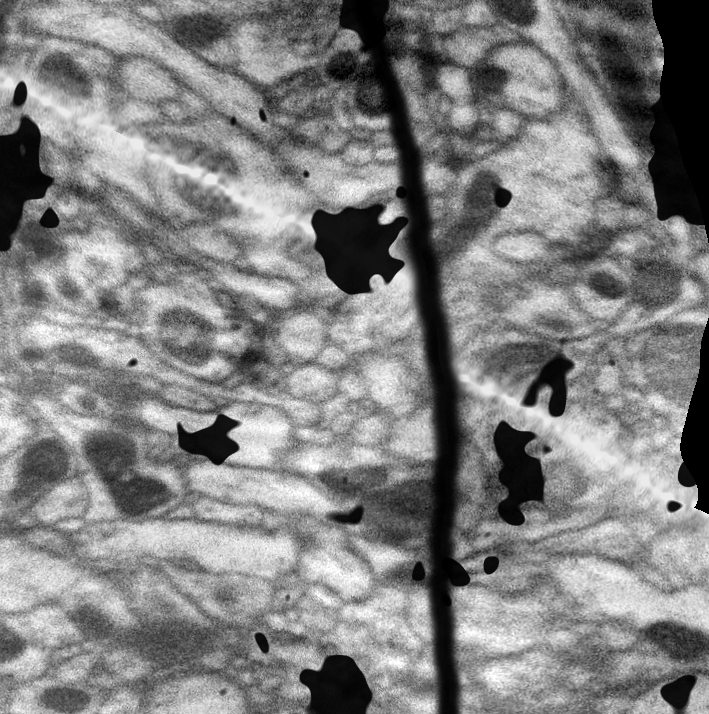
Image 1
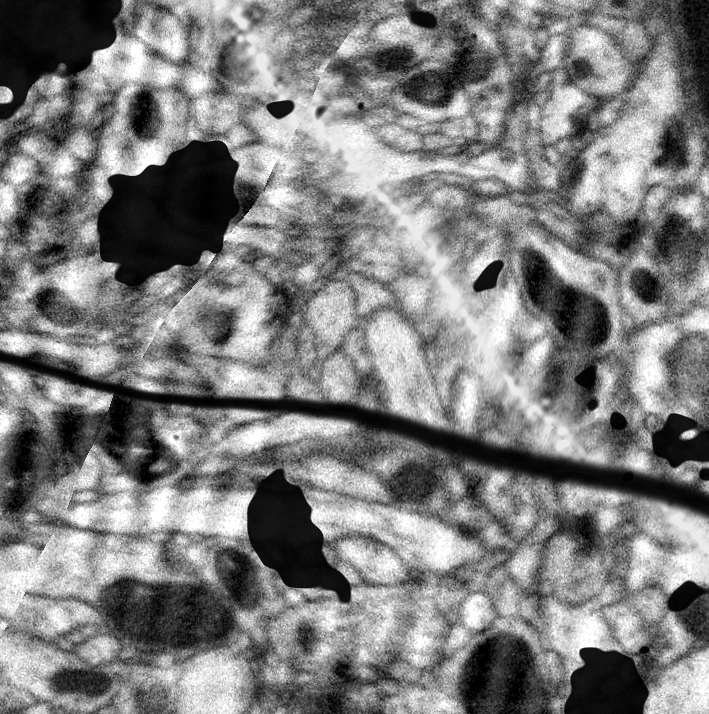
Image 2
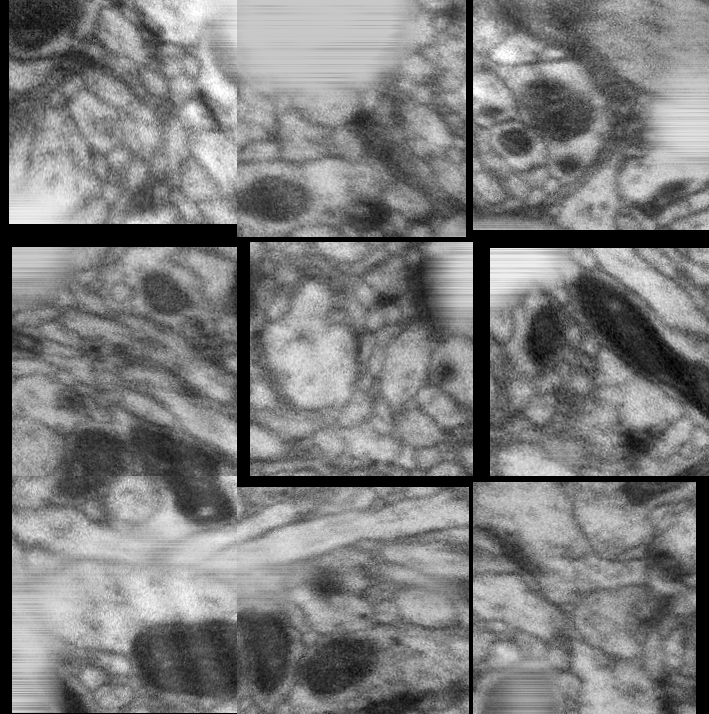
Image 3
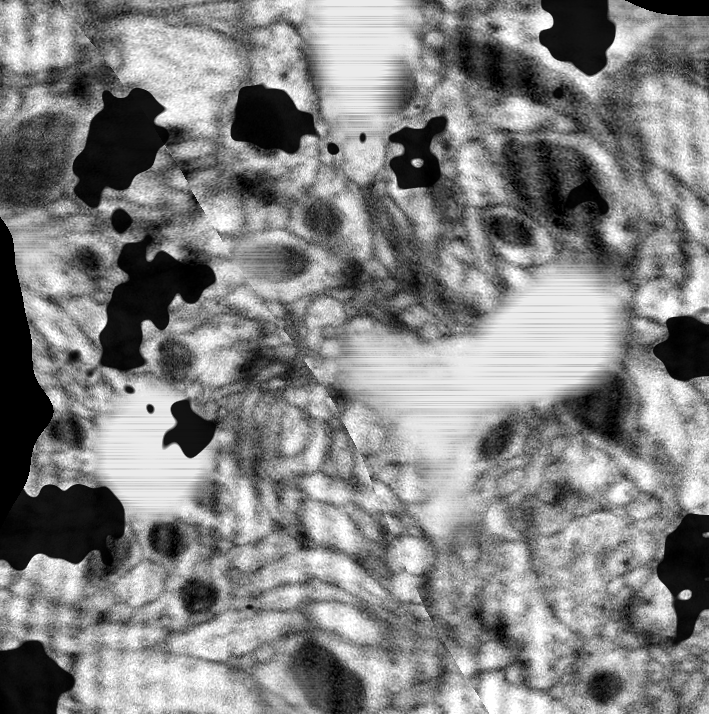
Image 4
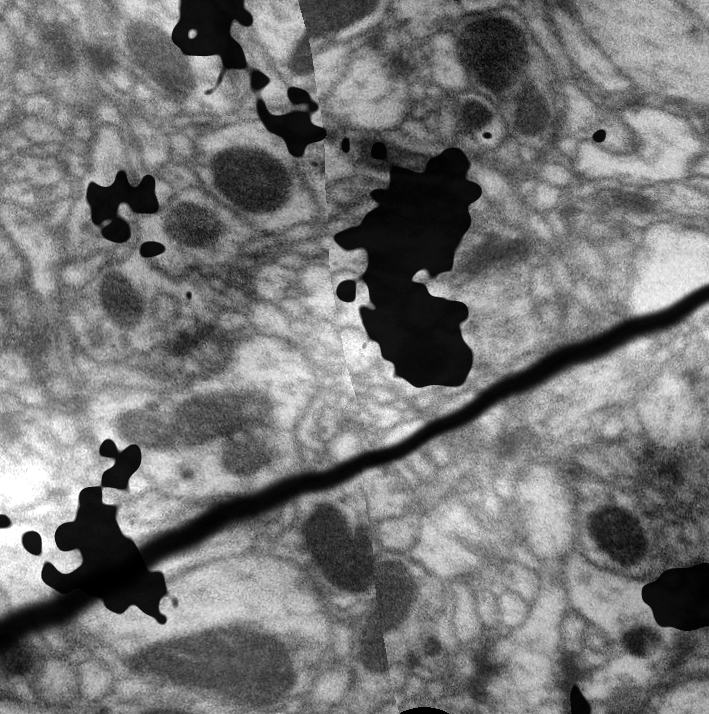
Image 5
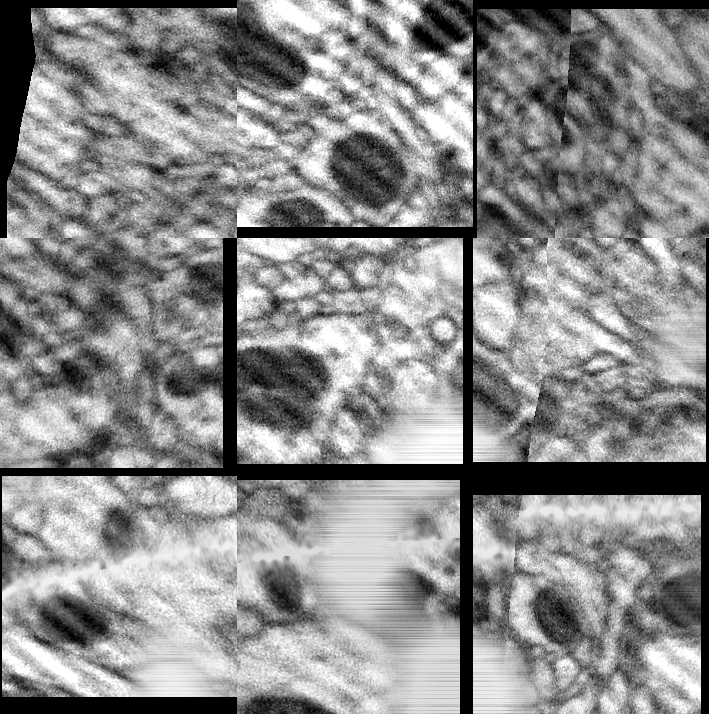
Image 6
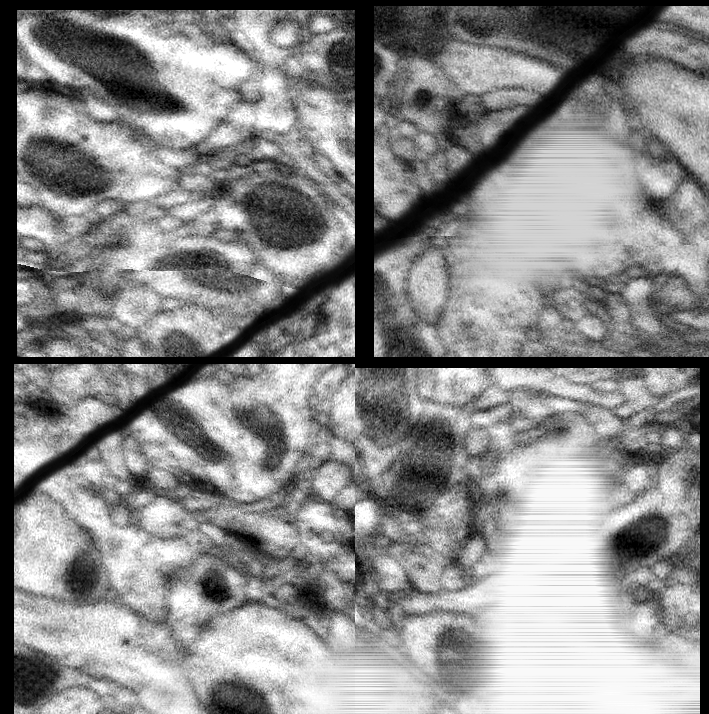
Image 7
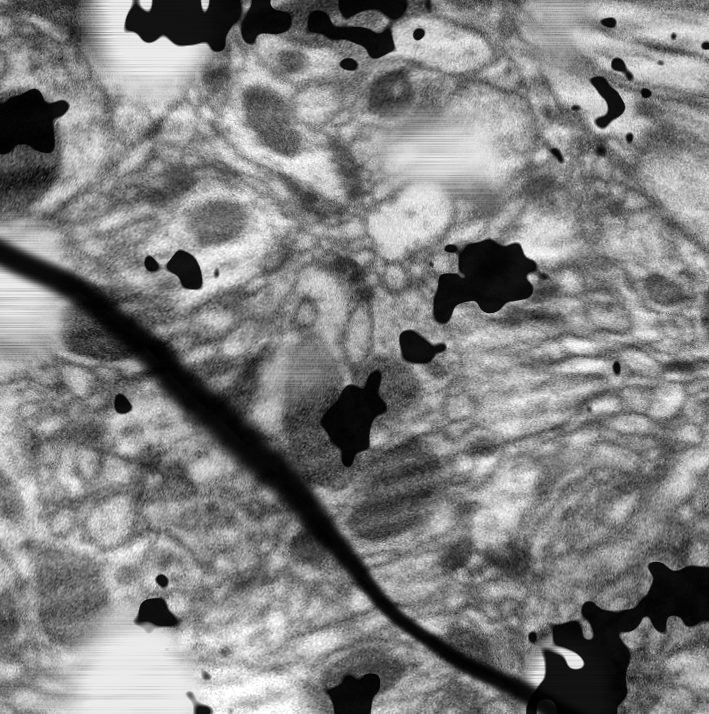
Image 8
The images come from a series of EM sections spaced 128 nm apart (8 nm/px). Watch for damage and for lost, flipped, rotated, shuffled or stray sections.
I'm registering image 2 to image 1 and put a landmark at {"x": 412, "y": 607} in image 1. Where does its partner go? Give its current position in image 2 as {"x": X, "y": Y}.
{"x": 438, "y": 587}

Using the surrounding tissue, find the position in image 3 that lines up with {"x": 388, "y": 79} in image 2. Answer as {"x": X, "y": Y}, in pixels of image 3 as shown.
{"x": 481, "y": 127}

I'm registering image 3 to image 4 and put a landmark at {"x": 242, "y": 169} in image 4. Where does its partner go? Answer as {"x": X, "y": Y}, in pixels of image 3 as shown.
{"x": 210, "y": 81}

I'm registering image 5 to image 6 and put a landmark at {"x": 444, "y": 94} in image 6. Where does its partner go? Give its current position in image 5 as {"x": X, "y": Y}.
{"x": 341, "y": 70}

